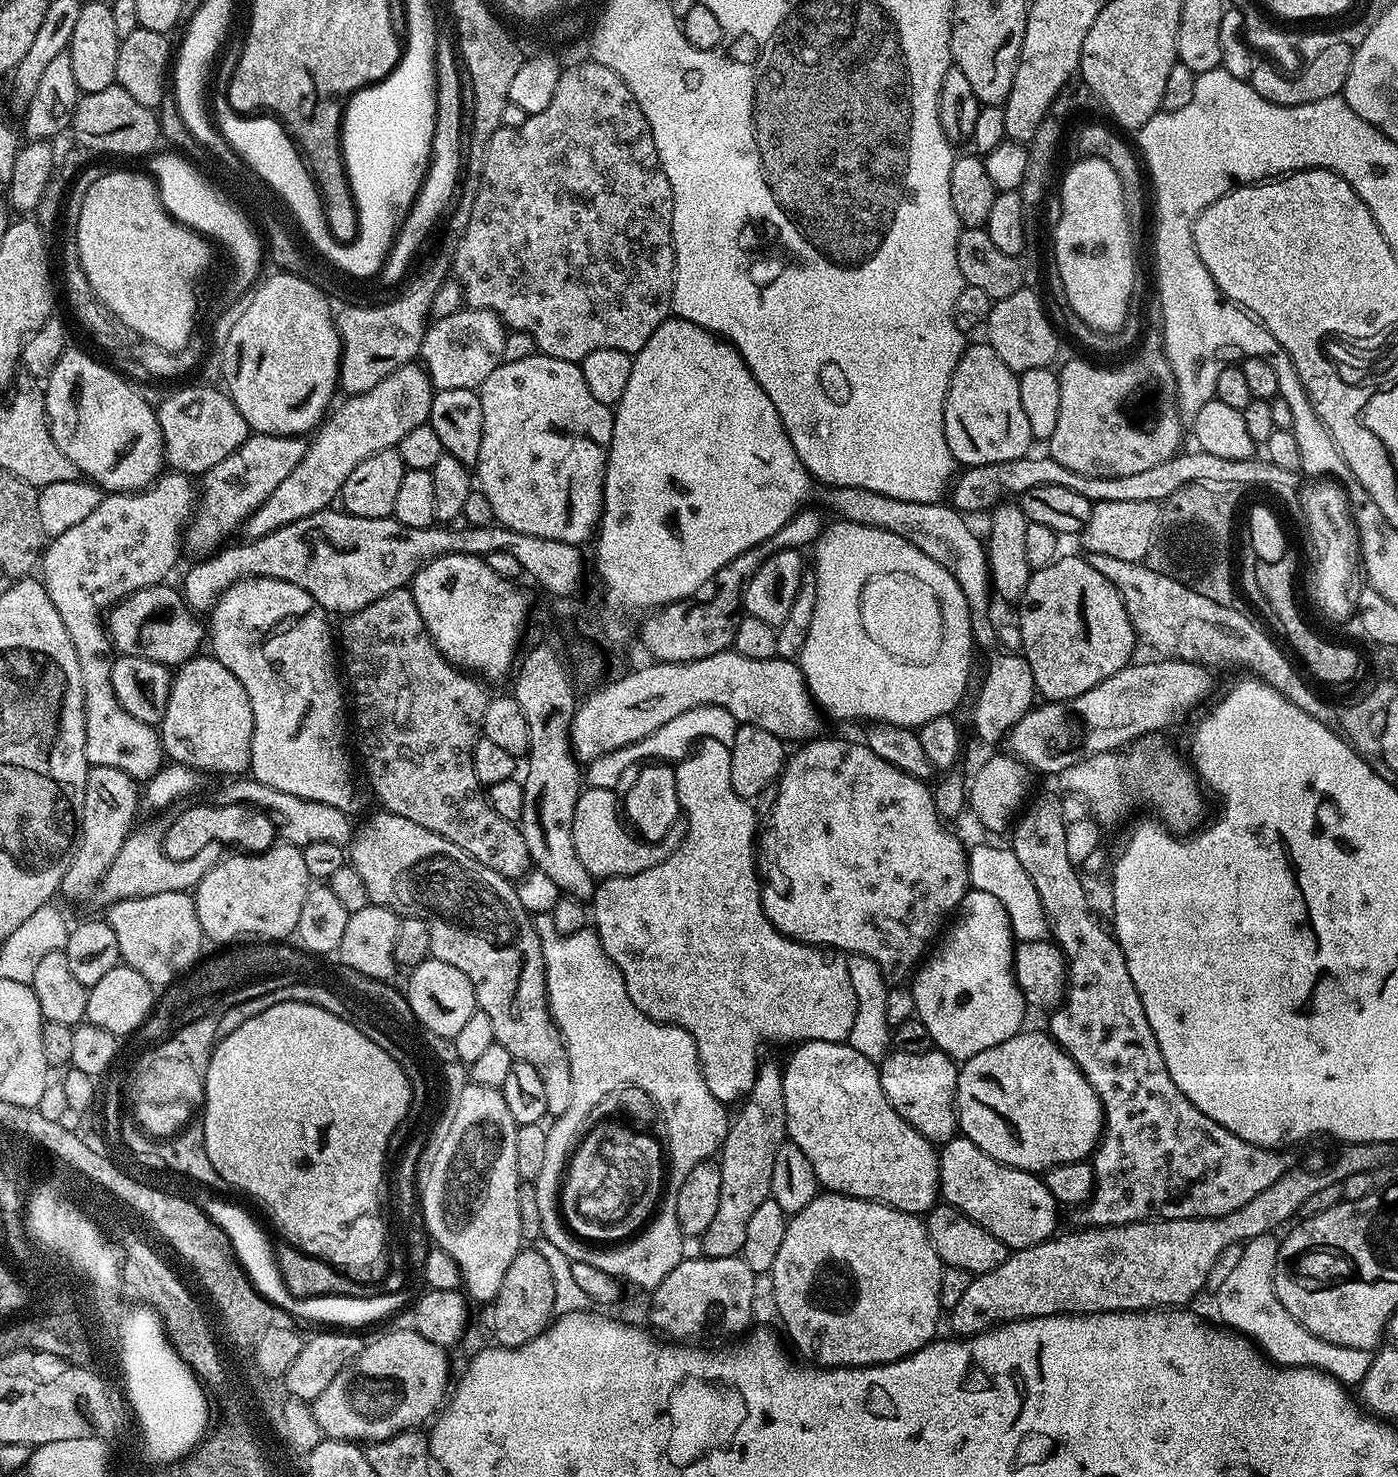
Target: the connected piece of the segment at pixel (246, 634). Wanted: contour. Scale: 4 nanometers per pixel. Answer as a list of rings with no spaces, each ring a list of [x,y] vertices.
[[[245,576],[220,593],[212,606],[210,619],[211,655],[242,682],[254,710],[256,729],[252,739],[251,779],[274,786],[274,790],[283,790],[285,794],[294,794],[294,798],[326,802],[326,806],[355,813],[356,784],[352,781],[352,768],[344,749],[346,692],[334,651],[334,632],[328,629],[329,613],[317,600],[310,598],[302,586],[269,576]]]

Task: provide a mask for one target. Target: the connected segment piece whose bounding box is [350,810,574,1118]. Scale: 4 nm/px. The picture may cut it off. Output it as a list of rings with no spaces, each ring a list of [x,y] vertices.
[[[376,810],[361,828],[359,825],[353,831],[350,863],[354,870],[358,870],[362,883],[366,885],[366,894],[371,903],[388,908],[401,918],[416,916],[428,923],[428,951],[431,959],[450,962],[450,966],[458,966],[458,970],[470,978],[476,995],[476,1007],[490,1018],[496,1043],[506,1046],[513,1060],[530,1062],[530,1066],[538,1070],[546,1089],[548,1116],[555,1118],[566,1114],[574,1098],[574,1078],[570,1078],[568,1047],[564,1045],[560,1029],[548,1009],[540,936],[536,933],[533,917],[519,901],[513,881],[490,870],[490,866],[478,862],[478,858],[454,842],[426,830],[426,826],[418,826],[418,822],[410,822],[410,818],[383,810]]]

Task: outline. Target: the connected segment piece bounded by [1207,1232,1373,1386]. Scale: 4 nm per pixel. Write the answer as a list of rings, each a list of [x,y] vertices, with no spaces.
[[[1263,1232],[1243,1245],[1244,1253],[1240,1256],[1240,1248],[1227,1248],[1220,1261],[1210,1270],[1207,1287],[1216,1288],[1216,1308],[1231,1331],[1255,1342],[1259,1351],[1273,1365],[1286,1368],[1317,1368],[1333,1376],[1339,1384],[1359,1386],[1366,1378],[1366,1370],[1370,1370],[1373,1353],[1366,1348],[1354,1346],[1338,1346],[1326,1342],[1319,1335],[1310,1334],[1306,1326],[1302,1326],[1278,1302],[1278,1294],[1274,1294],[1272,1269],[1276,1267],[1276,1255],[1280,1252],[1280,1240],[1272,1232]]]

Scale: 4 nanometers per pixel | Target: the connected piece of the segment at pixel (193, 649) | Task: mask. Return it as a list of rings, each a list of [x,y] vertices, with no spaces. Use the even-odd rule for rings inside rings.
[[[171,583],[148,584],[142,590],[134,590],[126,598],[122,598],[113,604],[106,613],[106,627],[108,638],[112,641],[112,647],[121,656],[141,656],[150,658],[159,664],[179,666],[192,659],[201,651],[200,643],[205,643],[206,628],[200,625],[201,620],[197,613],[193,612],[185,602],[179,587],[171,588]]]

